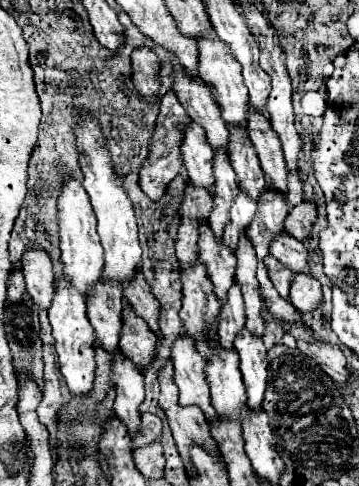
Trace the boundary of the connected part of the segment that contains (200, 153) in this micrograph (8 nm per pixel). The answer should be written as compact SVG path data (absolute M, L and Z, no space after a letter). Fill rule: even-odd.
M191 123L183 139L183 165L189 181L197 187L205 187L213 193L213 149L207 145L205 131L197 123Z

